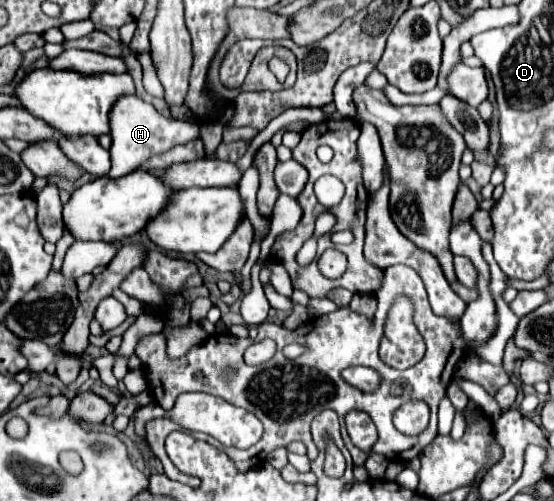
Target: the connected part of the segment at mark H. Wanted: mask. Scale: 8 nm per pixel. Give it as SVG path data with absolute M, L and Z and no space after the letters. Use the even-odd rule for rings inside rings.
M127 94L119 98L119 102L115 102L115 106L111 108L109 136L113 138L109 178L119 178L133 172L139 164L143 164L153 154L161 154L177 144L185 144L193 138L199 138L199 126L185 120L167 120L153 108L153 104L143 102L139 96Z

